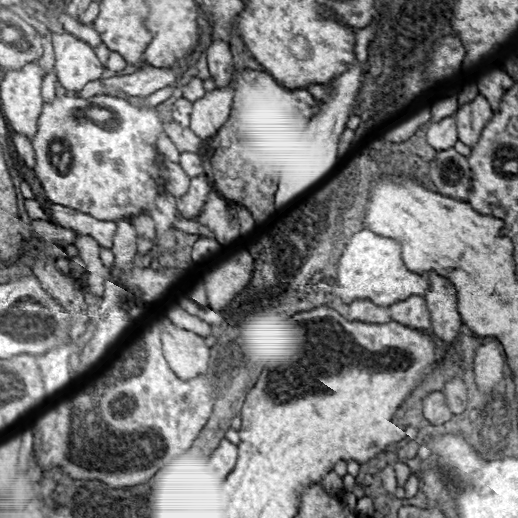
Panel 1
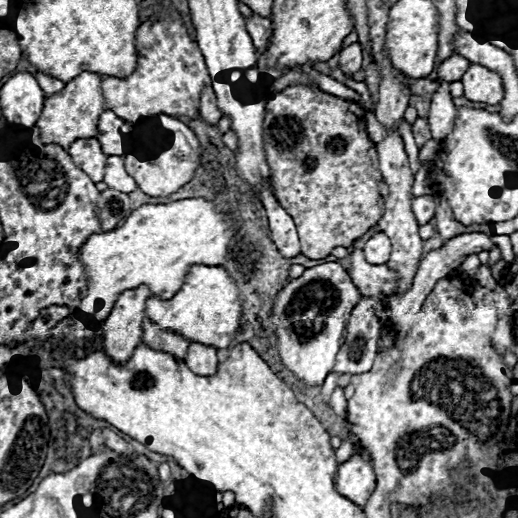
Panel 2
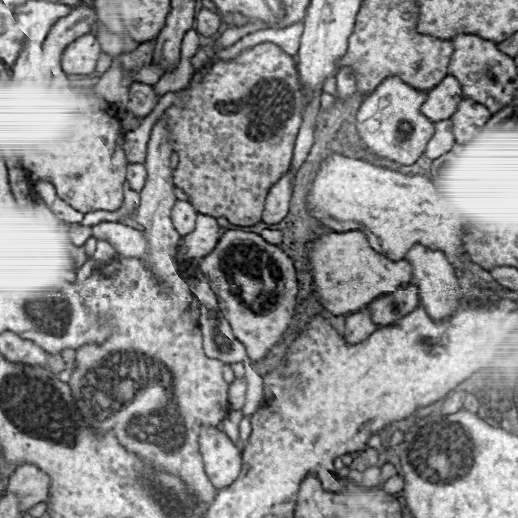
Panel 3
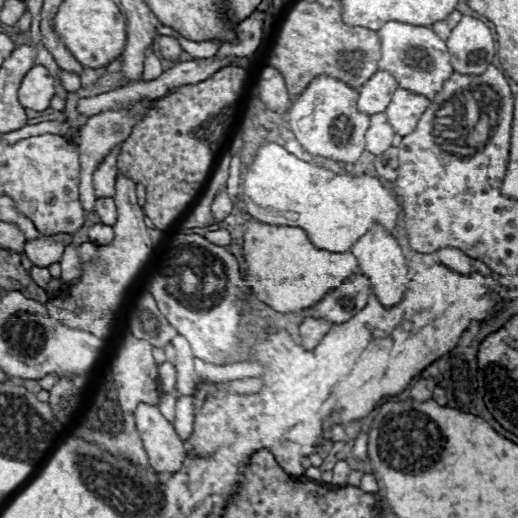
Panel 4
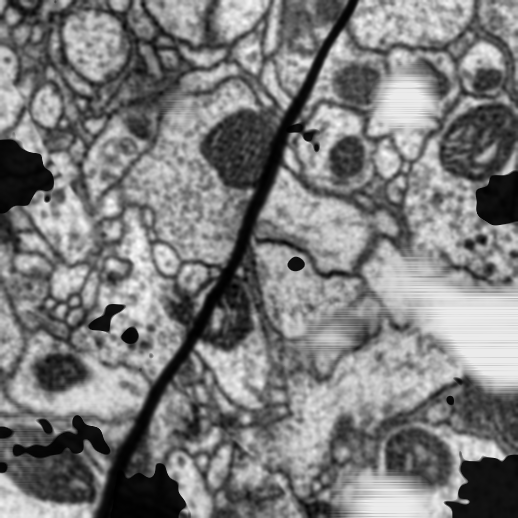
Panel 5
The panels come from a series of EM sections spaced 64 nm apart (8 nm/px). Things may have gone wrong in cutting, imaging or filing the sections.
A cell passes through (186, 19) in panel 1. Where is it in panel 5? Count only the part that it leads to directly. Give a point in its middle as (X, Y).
(95, 45)

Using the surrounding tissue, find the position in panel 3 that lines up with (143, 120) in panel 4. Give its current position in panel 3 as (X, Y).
(179, 91)

